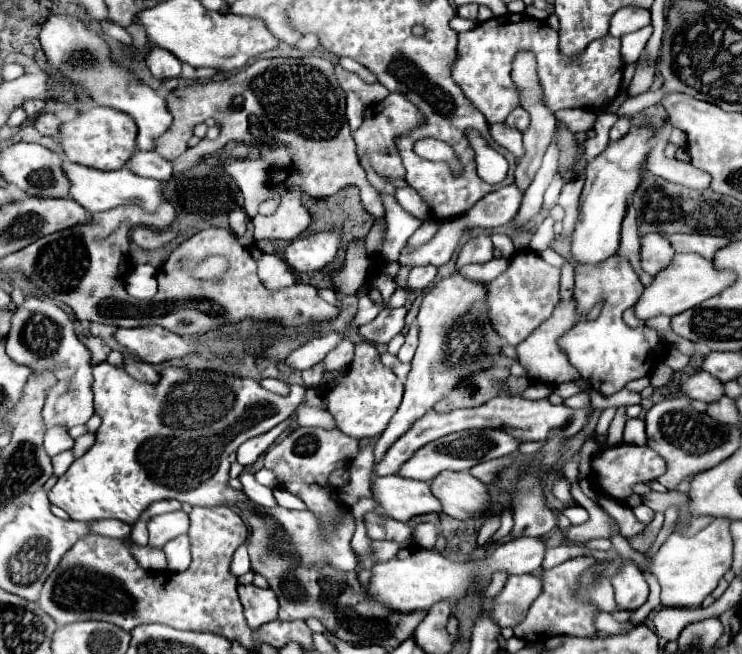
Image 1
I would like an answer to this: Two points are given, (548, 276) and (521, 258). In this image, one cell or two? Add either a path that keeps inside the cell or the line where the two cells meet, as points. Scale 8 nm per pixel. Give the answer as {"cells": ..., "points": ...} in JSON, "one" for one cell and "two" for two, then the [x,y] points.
{"cells":"one","points":[[531,268]]}

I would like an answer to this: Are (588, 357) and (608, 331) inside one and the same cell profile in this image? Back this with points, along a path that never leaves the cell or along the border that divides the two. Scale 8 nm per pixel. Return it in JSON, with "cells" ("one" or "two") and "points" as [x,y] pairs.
{"cells":"one","points":[[600,346]]}

